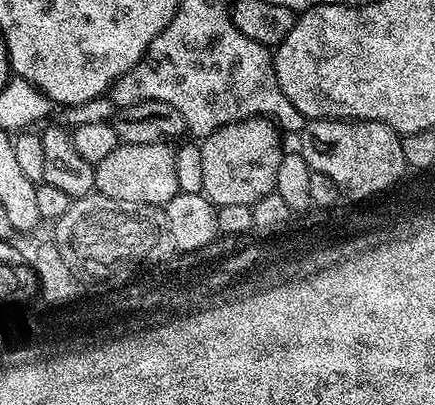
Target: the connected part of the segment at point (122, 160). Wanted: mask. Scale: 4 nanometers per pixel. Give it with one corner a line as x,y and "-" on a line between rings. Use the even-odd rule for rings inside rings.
170,142
149,145
120,143
105,161
95,164
95,191
118,201
165,205
180,192
175,152
176,148

